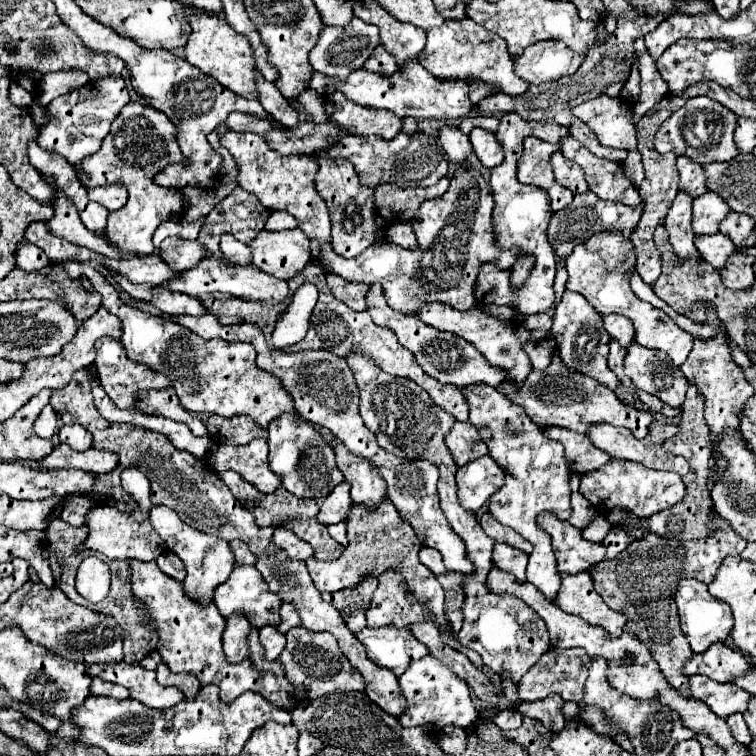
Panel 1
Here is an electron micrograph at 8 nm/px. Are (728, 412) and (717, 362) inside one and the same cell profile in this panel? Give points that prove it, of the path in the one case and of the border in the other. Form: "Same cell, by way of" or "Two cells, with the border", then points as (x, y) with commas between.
Same cell, by way of (725, 387)

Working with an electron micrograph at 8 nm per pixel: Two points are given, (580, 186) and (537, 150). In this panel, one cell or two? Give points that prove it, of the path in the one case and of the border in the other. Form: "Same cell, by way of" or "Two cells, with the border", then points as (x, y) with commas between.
Two cells, with the border (561, 150), (555, 152), (550, 157), (554, 177), (557, 184), (568, 188), (574, 195)

